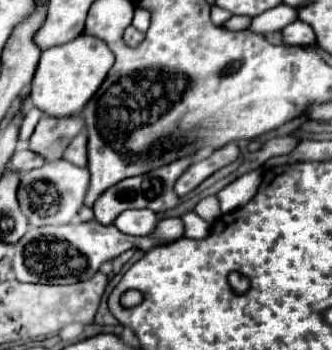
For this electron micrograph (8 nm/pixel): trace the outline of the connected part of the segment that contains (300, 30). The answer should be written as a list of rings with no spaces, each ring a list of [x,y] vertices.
[[[296,20],[296,22],[288,24],[282,30],[282,34],[284,34],[284,42],[292,44],[292,46],[310,46],[310,44],[316,44],[316,34],[314,34],[312,26],[308,26],[302,20]]]

